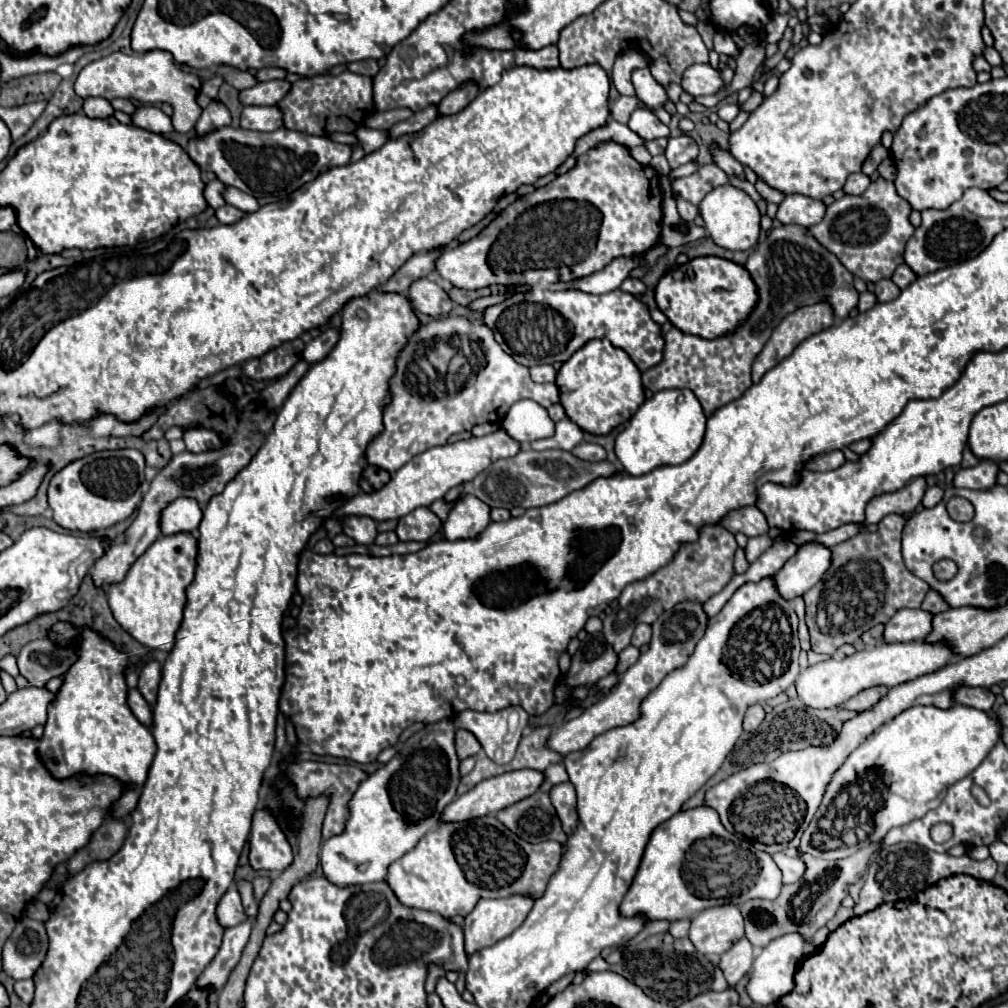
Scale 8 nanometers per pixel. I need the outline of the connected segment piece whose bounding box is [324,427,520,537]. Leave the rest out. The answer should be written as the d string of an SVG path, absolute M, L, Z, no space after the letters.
M502 427L490 435L484 435L484 437L470 437L464 441L456 441L452 445L432 447L432 449L412 457L404 467L400 467L394 473L394 477L380 491L374 491L368 495L360 493L360 495L352 497L350 501L346 501L344 507L338 509L336 519L334 517L326 519L324 525L328 529L328 535L334 537L336 533L342 531L338 517L366 515L366 517L372 517L374 521L386 521L386 519L400 519L400 517L408 515L410 511L414 511L416 507L428 507L432 501L442 499L448 489L456 487L460 483L472 481L480 471L488 469L494 461L514 457L518 451L520 451L520 443L516 443L516 439L512 439Z

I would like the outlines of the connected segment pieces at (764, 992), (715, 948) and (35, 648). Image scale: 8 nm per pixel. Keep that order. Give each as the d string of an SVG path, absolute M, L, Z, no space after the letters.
M788 933L780 939L774 939L770 945L766 945L758 957L754 959L754 967L750 971L750 983L748 983L748 995L756 1005L768 1005L778 1001L782 995L790 993L794 989L794 973L798 963L804 957L804 949L808 949L812 941L804 939L802 935Z
M726 903L726 905L720 905L720 907L710 907L708 911L700 911L700 915L696 915L692 919L690 933L688 933L690 941L694 943L694 947L702 955L722 955L742 935L744 935L744 917L740 915L740 907L736 907L732 903Z
M46 639L26 643L18 653L20 675L32 687L44 687L52 677L60 677L76 661L74 649L58 647Z

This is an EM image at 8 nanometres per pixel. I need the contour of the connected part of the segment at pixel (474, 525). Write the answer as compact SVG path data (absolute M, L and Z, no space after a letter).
M462 495L448 513L448 519L442 525L446 539L470 539L480 535L490 523L490 507L476 499L474 495Z

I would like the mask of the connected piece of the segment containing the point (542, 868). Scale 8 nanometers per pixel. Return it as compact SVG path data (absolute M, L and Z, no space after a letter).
M488 815L462 823L442 823L424 835L412 851L388 867L388 885L406 907L434 911L442 917L466 917L480 899L512 895L540 899L548 879L558 871L560 857L560 843L528 843L508 831L494 815Z

